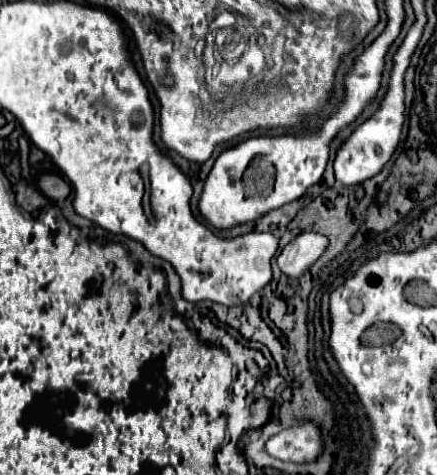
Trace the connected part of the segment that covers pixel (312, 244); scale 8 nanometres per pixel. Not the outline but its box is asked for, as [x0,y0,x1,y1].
[276,232,328,278]

